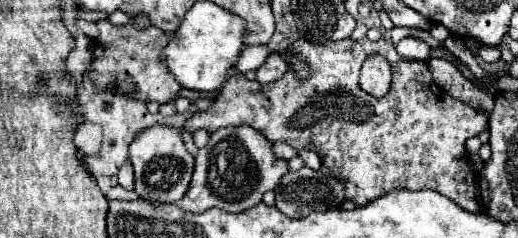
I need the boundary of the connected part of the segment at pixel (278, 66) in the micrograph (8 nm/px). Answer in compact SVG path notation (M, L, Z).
M271 53L267 61L257 69L257 81L259 83L273 83L287 71L287 61L279 53Z

